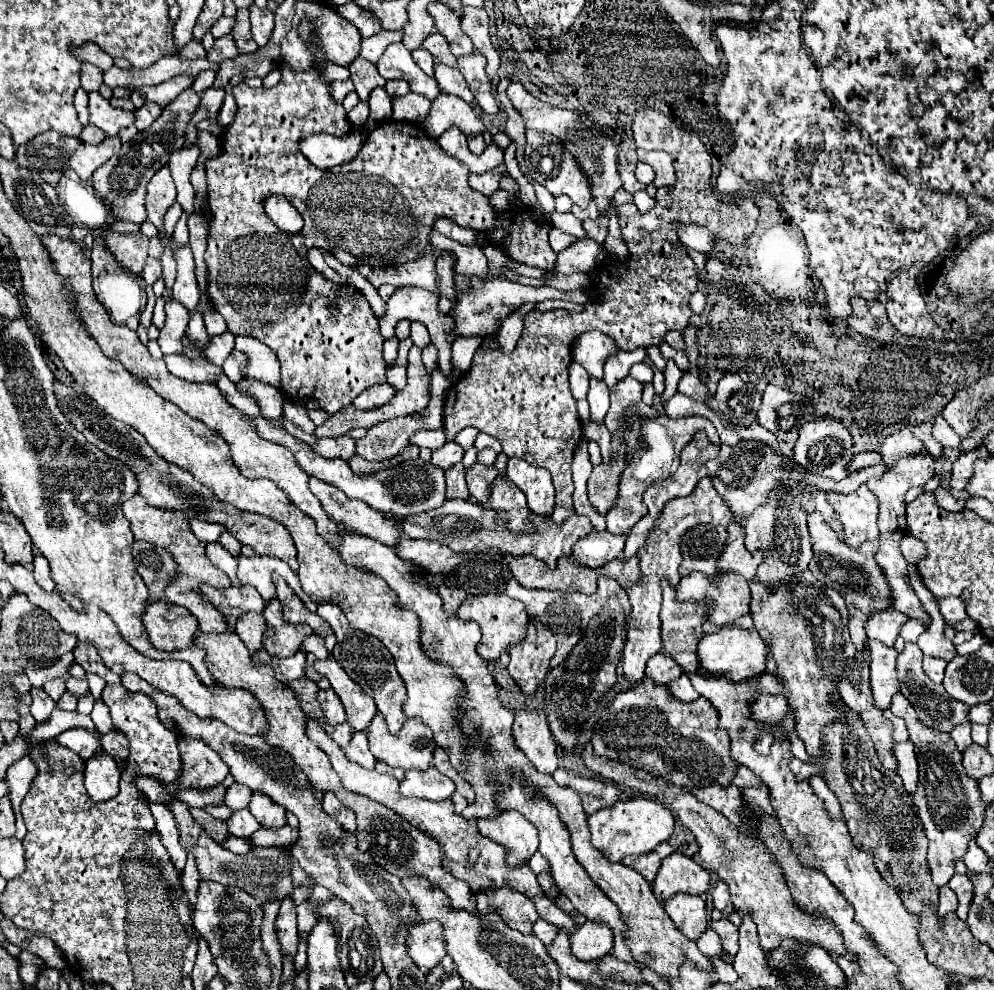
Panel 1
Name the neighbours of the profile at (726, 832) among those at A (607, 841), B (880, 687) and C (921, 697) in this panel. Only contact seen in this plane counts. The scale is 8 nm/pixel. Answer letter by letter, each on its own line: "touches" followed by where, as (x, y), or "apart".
A: touches (659, 802)
B: apart
C: apart

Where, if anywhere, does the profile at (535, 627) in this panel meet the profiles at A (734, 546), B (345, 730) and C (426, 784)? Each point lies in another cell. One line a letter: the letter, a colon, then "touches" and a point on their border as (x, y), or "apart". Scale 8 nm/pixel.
A: apart
B: apart
C: apart

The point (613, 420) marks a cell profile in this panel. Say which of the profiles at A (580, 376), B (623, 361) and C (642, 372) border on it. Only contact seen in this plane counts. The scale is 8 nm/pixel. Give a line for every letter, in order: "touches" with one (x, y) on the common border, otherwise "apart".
A: apart
B: touches (618, 381)
C: touches (636, 379)

